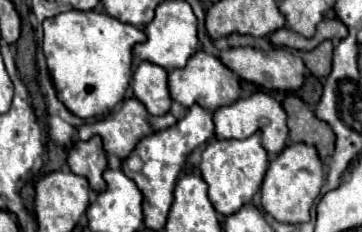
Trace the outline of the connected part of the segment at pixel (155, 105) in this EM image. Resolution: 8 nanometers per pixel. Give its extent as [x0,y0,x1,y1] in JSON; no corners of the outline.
[132,61,172,115]

